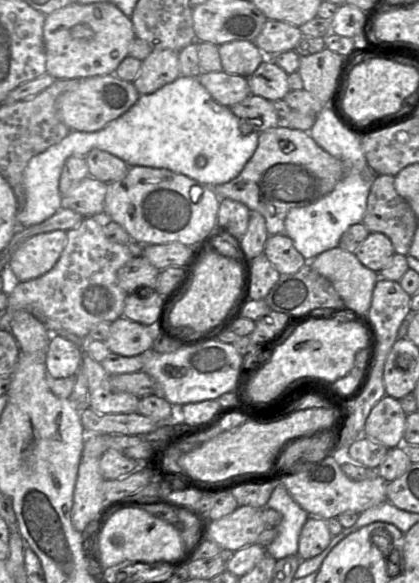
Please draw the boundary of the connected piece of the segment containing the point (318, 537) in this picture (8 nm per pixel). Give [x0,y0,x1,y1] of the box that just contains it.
[297,516,332,560]

